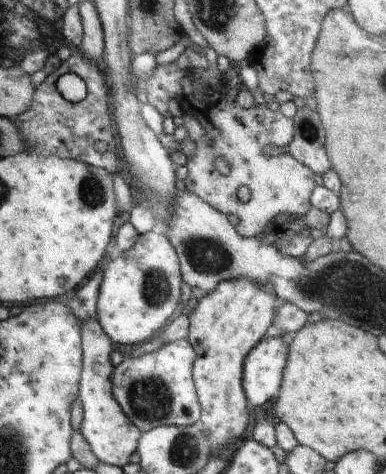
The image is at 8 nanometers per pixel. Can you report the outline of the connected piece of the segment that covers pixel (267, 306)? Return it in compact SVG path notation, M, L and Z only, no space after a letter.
M230 279L220 283L206 297L193 301L188 310L190 329L186 338L195 347L194 377L202 409L199 421L215 449L222 447L222 443L242 438L246 431L250 415L243 388L243 367L247 356L276 319L276 309L280 309L280 299L268 285L256 285L248 279Z

